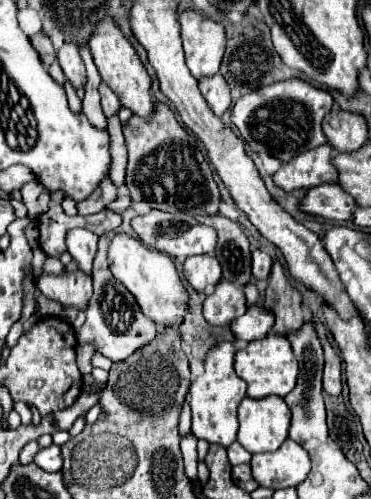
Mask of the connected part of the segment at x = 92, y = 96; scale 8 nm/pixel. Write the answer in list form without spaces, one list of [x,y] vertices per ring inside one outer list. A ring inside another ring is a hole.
[[[88,42],[80,44],[80,56],[84,60],[86,72],[88,72],[88,80],[86,80],[86,96],[82,98],[82,110],[86,110],[86,116],[92,120],[92,124],[96,124],[98,128],[106,126],[106,116],[100,108],[100,96],[98,96],[98,84],[100,84],[100,74],[96,70],[96,64],[92,62],[92,54],[88,48]]]

